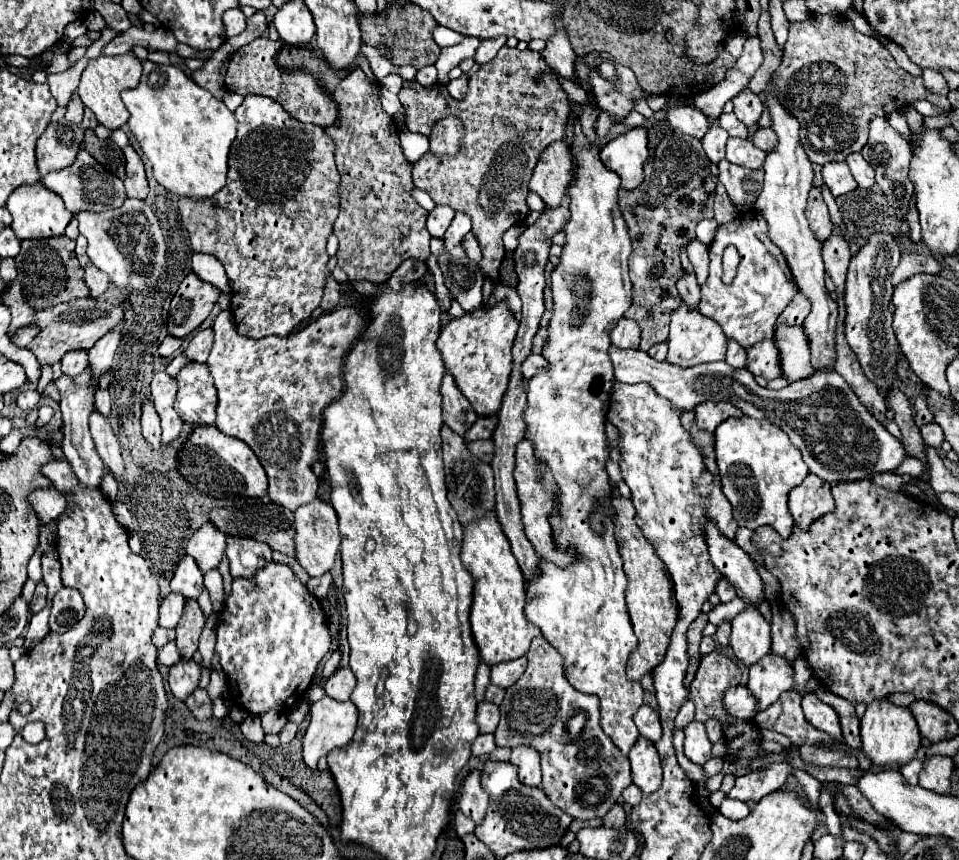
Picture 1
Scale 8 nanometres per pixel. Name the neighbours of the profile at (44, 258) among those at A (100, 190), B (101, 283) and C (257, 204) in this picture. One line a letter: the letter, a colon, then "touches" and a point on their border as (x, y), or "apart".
A: apart
B: touches (82, 268)
C: apart

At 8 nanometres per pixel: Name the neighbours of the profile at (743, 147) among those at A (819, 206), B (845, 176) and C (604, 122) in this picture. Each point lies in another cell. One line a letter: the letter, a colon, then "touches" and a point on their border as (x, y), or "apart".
A: apart
B: apart
C: apart

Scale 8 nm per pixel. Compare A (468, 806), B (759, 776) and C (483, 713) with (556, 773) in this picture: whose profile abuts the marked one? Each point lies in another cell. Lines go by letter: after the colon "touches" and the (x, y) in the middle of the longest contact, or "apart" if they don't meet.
A: apart
B: apart
C: touches (499, 719)

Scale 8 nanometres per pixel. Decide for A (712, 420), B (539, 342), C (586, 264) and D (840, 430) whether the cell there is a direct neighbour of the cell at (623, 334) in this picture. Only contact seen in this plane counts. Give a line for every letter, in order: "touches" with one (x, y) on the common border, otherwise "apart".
A: apart
B: apart
C: touches (612, 329)
D: touches (624, 349)

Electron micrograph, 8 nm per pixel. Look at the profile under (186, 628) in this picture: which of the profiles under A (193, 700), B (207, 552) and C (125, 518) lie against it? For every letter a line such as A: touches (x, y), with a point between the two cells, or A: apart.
A: apart
B: apart
C: apart

